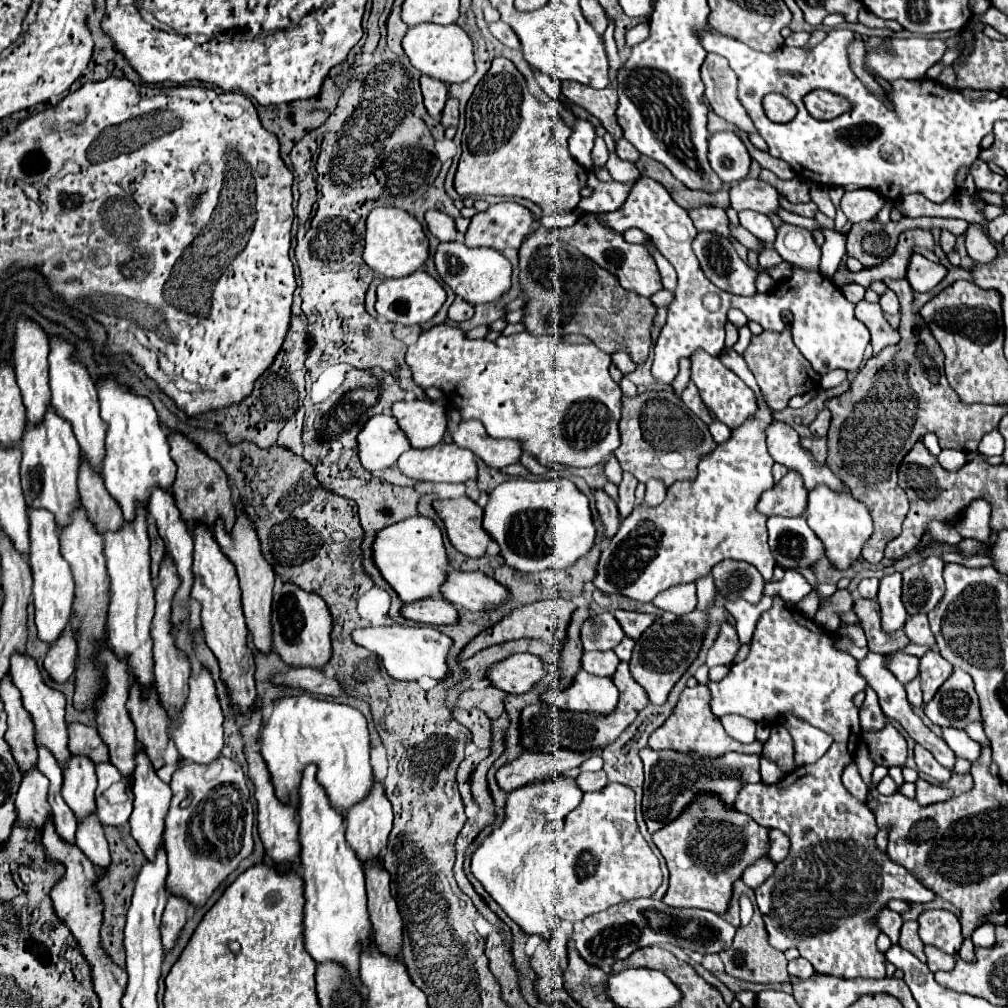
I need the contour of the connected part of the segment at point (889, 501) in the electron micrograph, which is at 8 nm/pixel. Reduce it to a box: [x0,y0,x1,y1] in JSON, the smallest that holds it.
[826,279,1006,563]

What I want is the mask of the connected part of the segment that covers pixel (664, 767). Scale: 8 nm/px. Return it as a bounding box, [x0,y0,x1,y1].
[640,747,760,833]

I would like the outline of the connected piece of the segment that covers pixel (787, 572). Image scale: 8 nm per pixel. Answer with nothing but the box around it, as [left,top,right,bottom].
[763,569,812,603]

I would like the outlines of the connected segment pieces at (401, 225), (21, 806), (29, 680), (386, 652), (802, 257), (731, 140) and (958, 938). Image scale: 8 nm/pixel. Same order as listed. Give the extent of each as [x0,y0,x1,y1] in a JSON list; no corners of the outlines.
[[364,207,428,277],[16,767,50,831],[10,653,68,763],[352,625,452,681],[774,223,820,273],[708,131,752,183],[918,909,963,955]]

